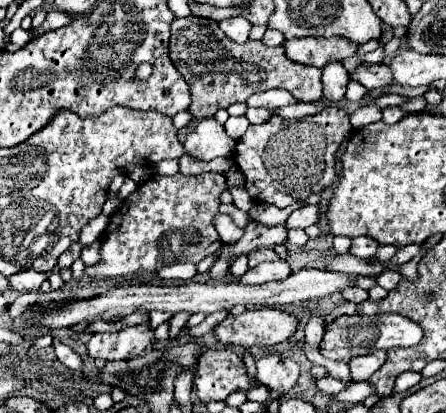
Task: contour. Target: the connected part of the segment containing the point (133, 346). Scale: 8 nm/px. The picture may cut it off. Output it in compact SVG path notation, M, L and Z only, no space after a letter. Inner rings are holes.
M147 324L137 326L125 326L117 332L99 332L91 334L91 340L87 344L91 358L103 358L103 360L129 360L139 356L145 348L155 344L157 338L153 334L153 328Z

